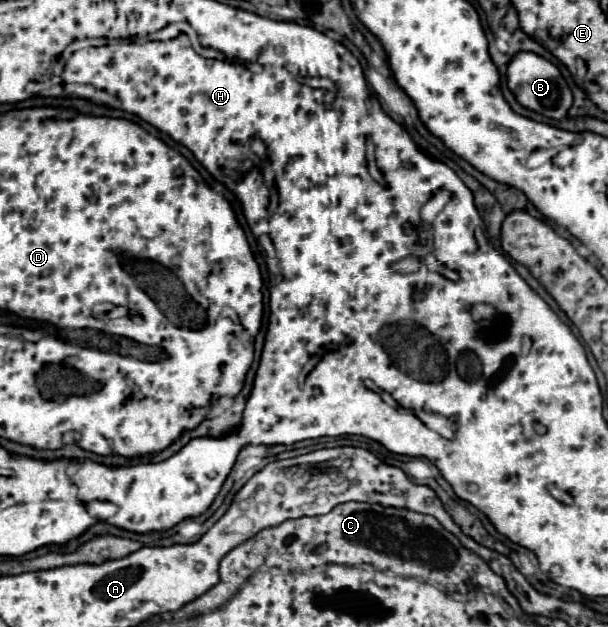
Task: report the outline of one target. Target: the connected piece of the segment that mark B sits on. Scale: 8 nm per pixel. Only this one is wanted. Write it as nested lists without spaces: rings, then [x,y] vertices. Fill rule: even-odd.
[[[520,52],[512,58],[512,62],[508,64],[508,88],[514,92],[516,100],[522,106],[526,106],[528,110],[534,110],[550,120],[562,120],[572,106],[572,92],[566,84],[566,80],[562,78],[560,70],[546,58],[532,54],[532,52]]]

